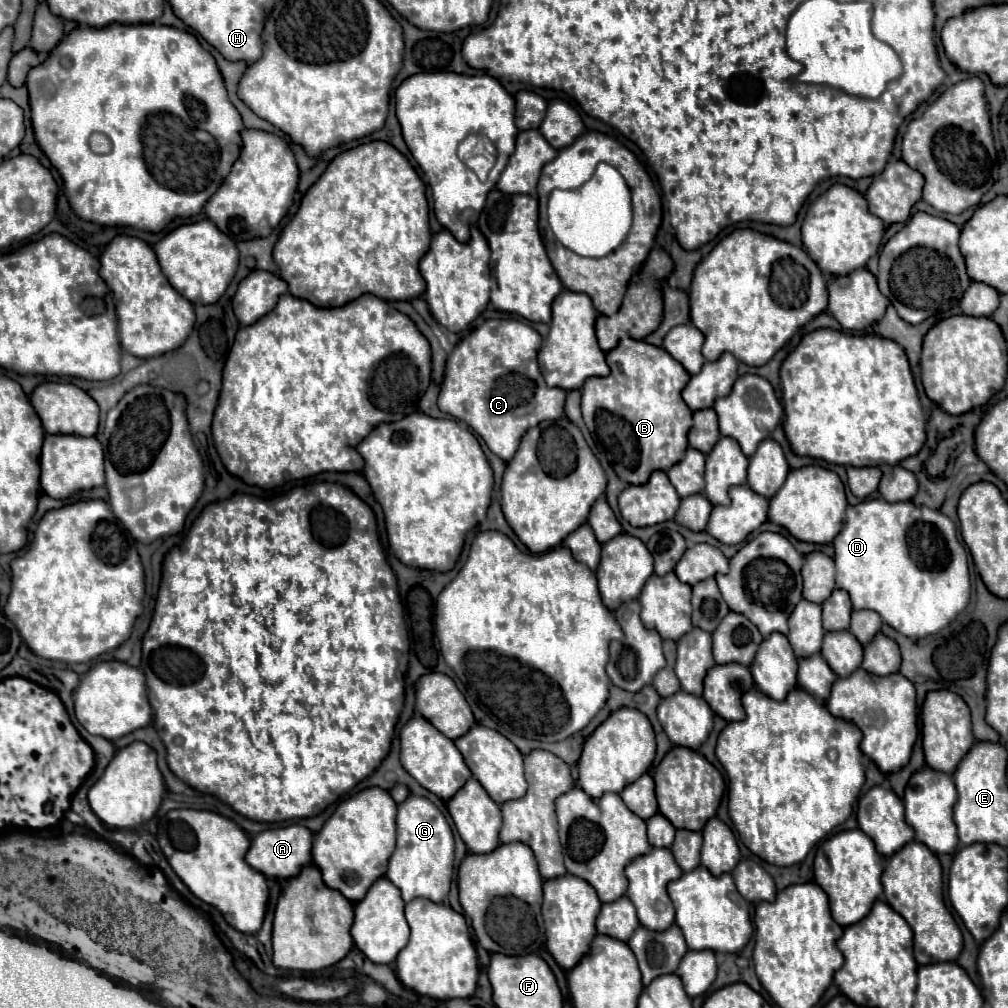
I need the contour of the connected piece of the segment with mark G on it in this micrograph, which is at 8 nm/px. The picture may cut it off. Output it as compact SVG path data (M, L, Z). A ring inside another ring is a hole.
M409 795L397 813L397 847L389 859L387 879L399 887L401 897L409 903L415 897L425 897L433 903L443 903L449 893L453 875L453 833L443 813L425 797Z

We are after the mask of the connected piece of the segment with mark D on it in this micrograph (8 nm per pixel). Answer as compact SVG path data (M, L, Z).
M865 499L855 507L847 507L845 527L835 537L833 547L835 547L837 587L849 591L853 607L857 611L859 609L877 611L887 625L891 625L905 637L921 639L945 629L969 603L971 583L967 553L957 539L955 523L941 511L917 507L911 501L887 503L885 499Z

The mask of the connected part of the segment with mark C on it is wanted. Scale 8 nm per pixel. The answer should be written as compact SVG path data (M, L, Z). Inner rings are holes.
M489 319L479 329L469 333L463 341L459 341L453 349L453 353L447 359L445 379L441 383L439 393L439 409L463 423L467 423L485 445L503 461L511 461L521 437L527 429L539 425L541 421L551 421L563 417L563 405L565 405L565 391L557 387L547 387L539 365L537 365L537 353L541 349L541 335L527 323L517 319Z

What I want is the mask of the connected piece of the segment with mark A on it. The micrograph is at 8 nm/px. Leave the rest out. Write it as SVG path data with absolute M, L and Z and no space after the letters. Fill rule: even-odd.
M303 825L267 829L267 831L253 837L251 847L245 855L245 861L255 871L259 871L261 875L265 875L269 879L275 879L275 877L289 879L289 877L297 875L297 871L301 871L301 867L311 863L311 841L313 841L313 833Z

